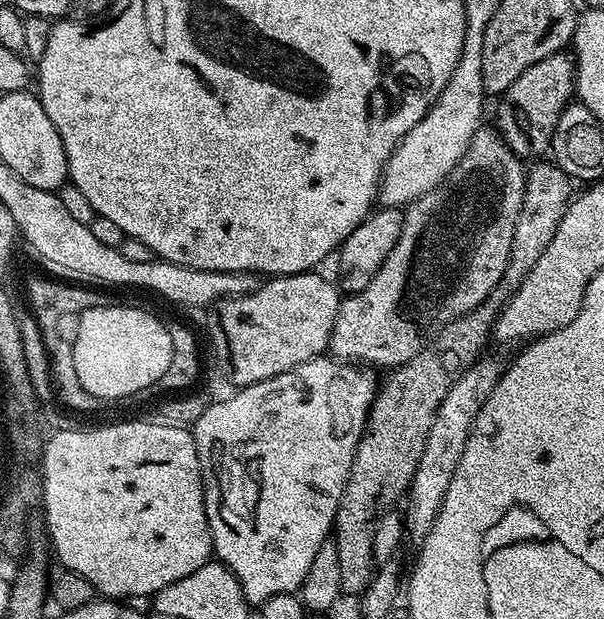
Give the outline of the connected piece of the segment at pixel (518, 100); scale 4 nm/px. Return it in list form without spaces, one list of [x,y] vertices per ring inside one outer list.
[[[565,51],[552,54],[544,58],[544,62],[536,62],[536,66],[528,66],[512,86],[501,97],[498,104],[498,124],[496,131],[502,135],[502,140],[508,147],[517,154],[519,158],[526,156],[538,156],[541,152],[549,153],[550,137],[554,135],[554,127],[560,118],[560,114],[565,110],[567,104],[571,103],[576,96],[576,64]]]

